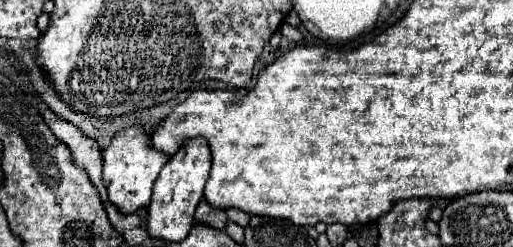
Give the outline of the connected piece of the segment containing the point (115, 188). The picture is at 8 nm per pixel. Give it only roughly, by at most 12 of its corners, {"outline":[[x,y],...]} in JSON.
{"outline":[[143,126],[103,150],[109,200],[123,214],[149,206],[167,154]]}

